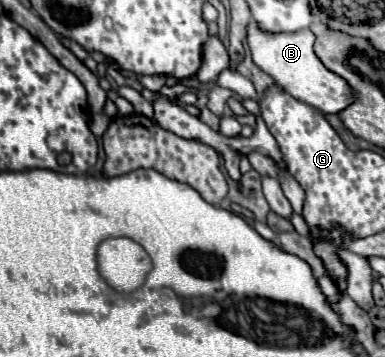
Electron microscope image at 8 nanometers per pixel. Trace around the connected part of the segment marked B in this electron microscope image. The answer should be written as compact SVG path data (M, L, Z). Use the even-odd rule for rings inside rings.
M250 21L246 27L246 41L252 53L252 61L294 99L308 103L322 113L334 115L352 103L352 89L348 83L336 73L328 71L316 57L312 49L314 35L310 29L302 29L298 33L266 33L258 27L256 21Z

